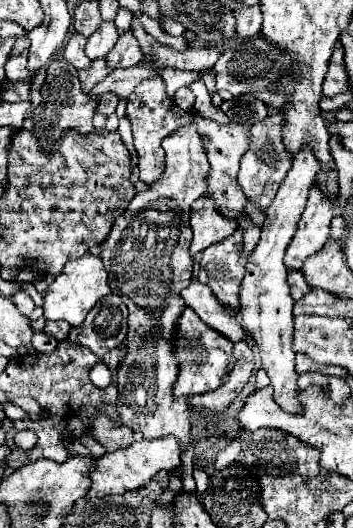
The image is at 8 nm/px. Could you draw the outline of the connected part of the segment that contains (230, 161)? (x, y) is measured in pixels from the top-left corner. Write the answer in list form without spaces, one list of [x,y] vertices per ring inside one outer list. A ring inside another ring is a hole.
[[[200,116],[200,124],[202,125],[197,125],[197,130],[199,134],[202,134],[202,138],[206,140],[206,154],[208,154],[208,162],[210,162],[210,172],[206,176],[208,190],[206,190],[204,196],[214,200],[216,210],[224,218],[230,218],[230,220],[238,222],[238,228],[244,232],[244,238],[242,238],[244,250],[242,250],[242,254],[250,256],[254,252],[254,246],[258,244],[258,238],[260,238],[260,226],[256,226],[250,220],[250,216],[246,214],[246,196],[242,194],[242,188],[238,186],[238,180],[236,180],[240,158],[250,146],[250,126],[246,126],[246,124],[226,124],[224,126],[224,124],[212,122],[212,120],[202,118],[202,116]]]

